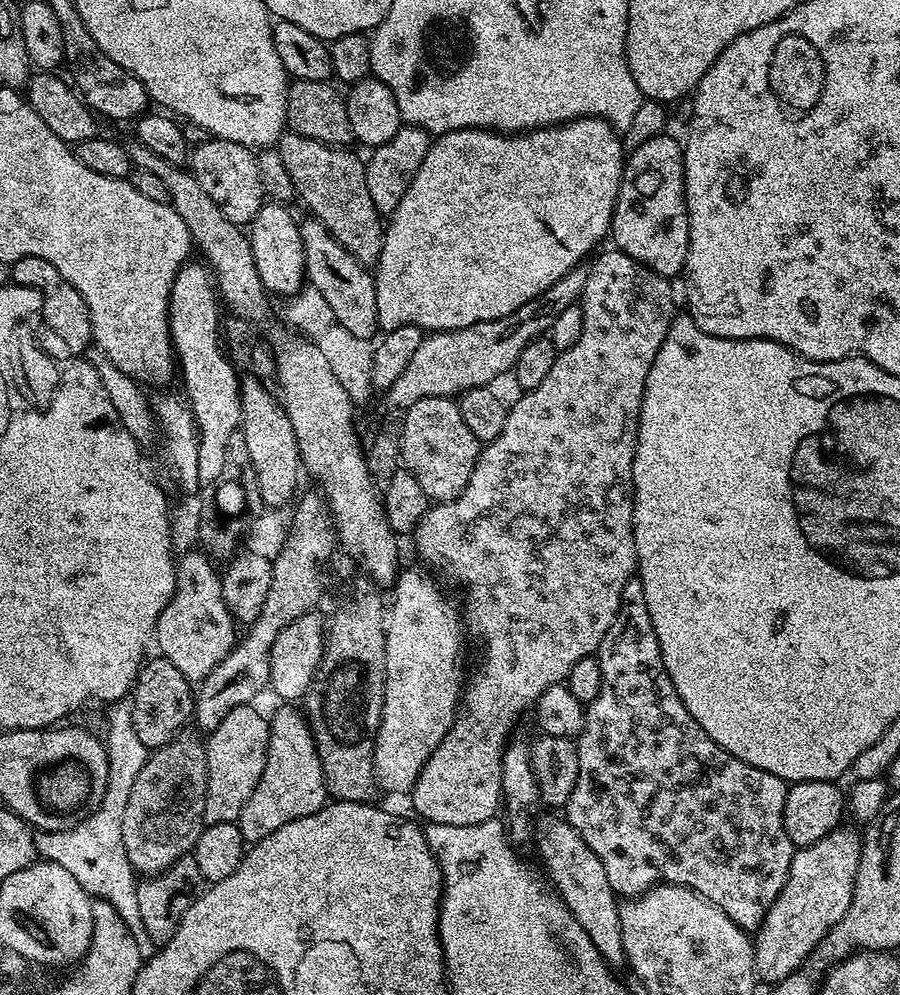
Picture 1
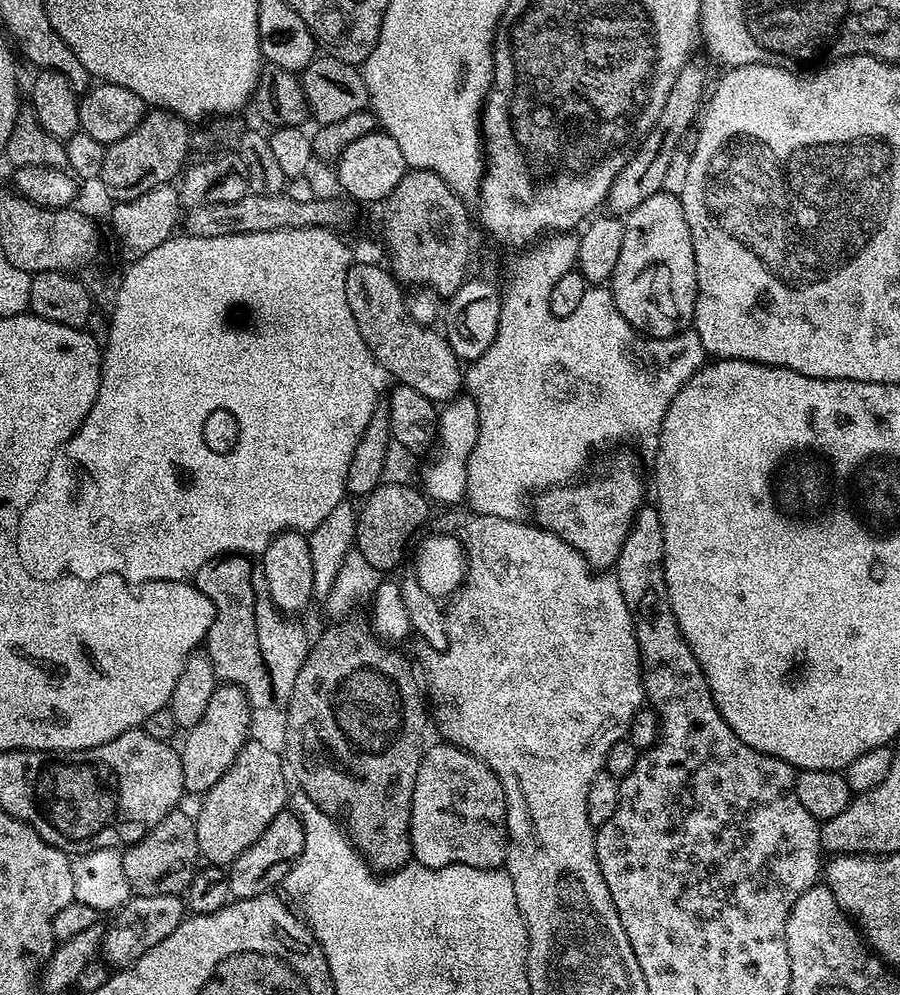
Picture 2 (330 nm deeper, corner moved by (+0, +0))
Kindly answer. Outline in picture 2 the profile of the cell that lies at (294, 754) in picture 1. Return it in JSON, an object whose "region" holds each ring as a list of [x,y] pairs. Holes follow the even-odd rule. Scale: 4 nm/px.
{"region":[[[291,810],[279,812],[274,822],[266,826],[258,842],[247,848],[233,864],[227,865],[226,875],[232,897],[237,900],[254,898],[263,892],[272,892],[275,884],[276,887],[283,885],[286,874],[302,854],[303,841],[302,822],[296,817],[296,813]]]}

